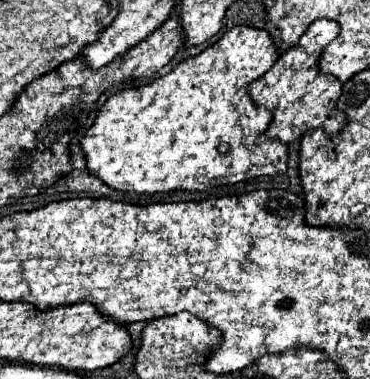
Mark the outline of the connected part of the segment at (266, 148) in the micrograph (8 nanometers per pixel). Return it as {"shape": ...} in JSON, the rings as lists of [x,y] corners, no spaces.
{"shape":[[[248,26],[228,30],[216,44],[198,56],[182,60],[172,72],[138,88],[126,88],[100,106],[94,124],[80,140],[86,170],[114,190],[156,194],[172,190],[206,190],[236,184],[256,176],[286,172],[286,144],[262,138],[272,114],[256,106],[248,96],[248,84],[260,78],[276,62],[276,46],[268,32]]]}

